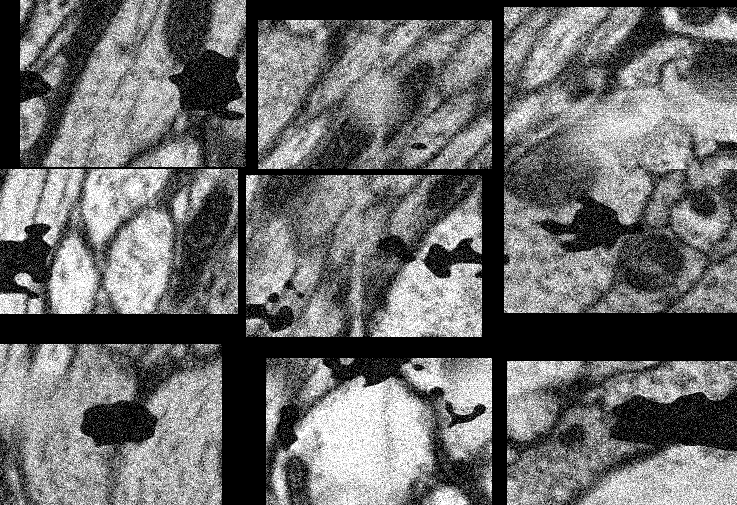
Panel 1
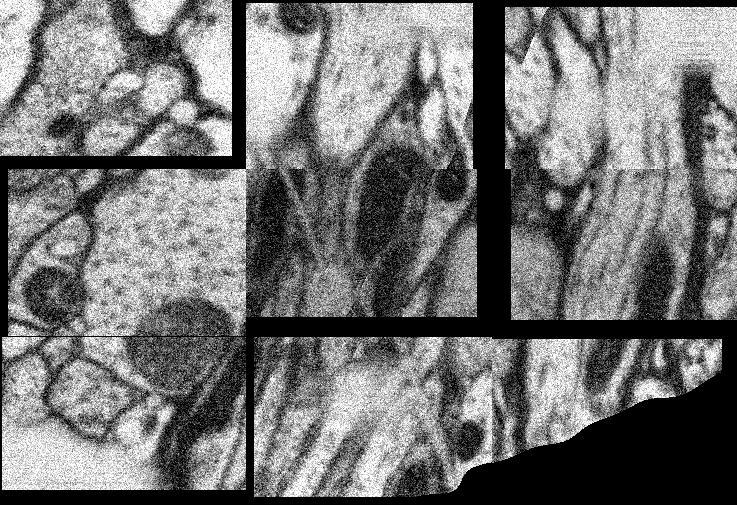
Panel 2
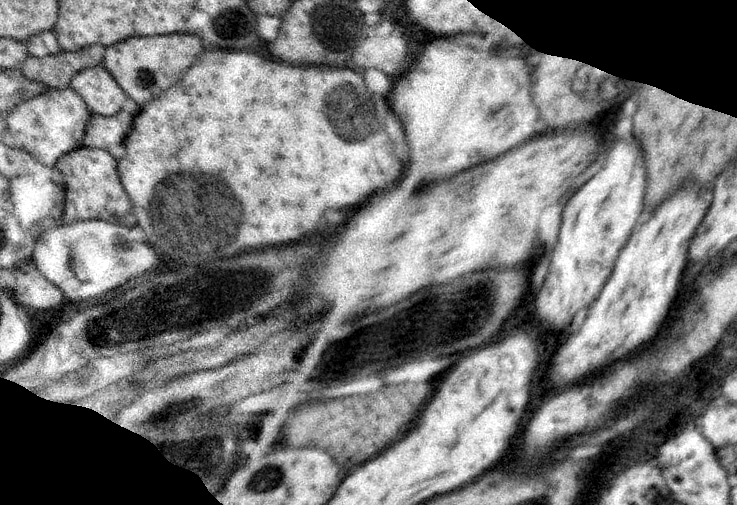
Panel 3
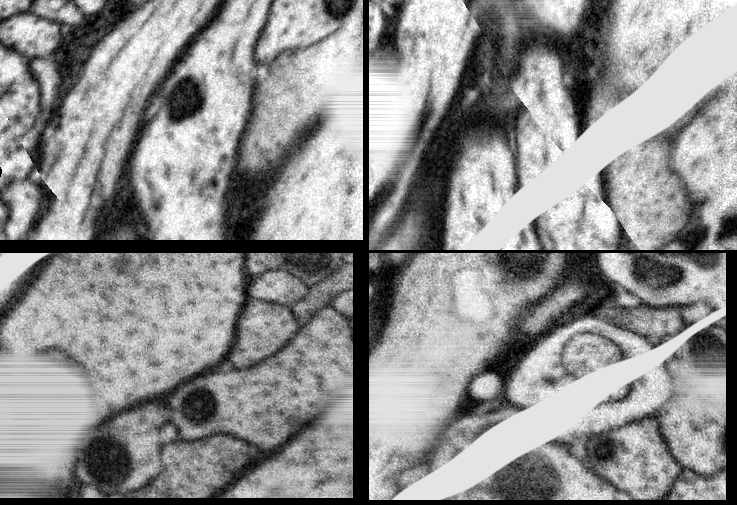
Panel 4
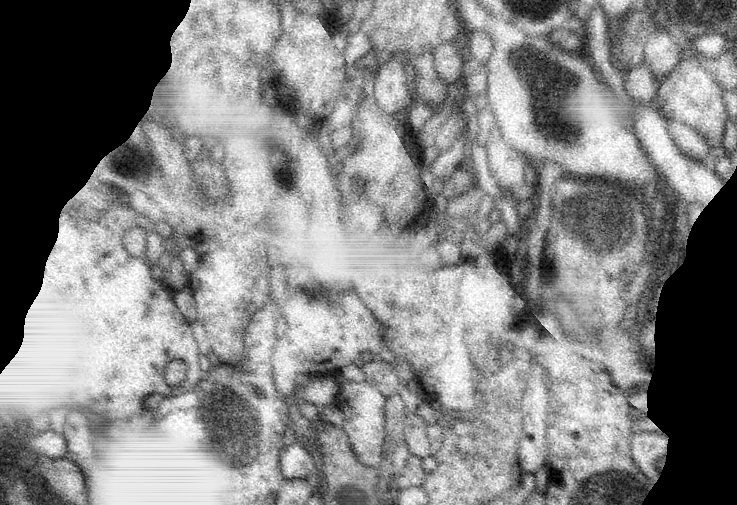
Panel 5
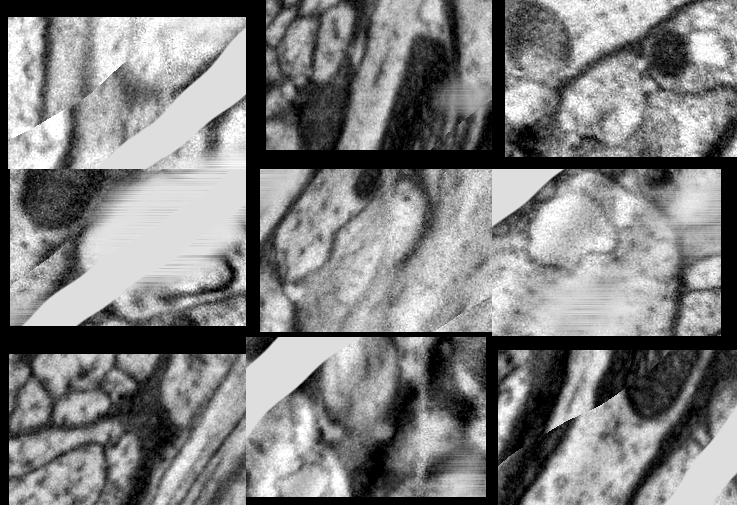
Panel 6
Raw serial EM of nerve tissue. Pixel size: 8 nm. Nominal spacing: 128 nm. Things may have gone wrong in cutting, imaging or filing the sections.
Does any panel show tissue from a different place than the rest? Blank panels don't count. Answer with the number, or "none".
5

